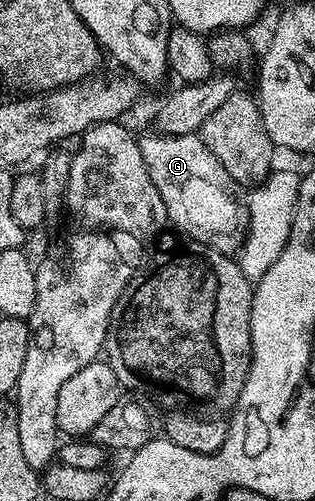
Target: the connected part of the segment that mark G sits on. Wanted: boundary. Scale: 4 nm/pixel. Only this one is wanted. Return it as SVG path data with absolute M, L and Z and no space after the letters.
M152 131L148 137L140 136L138 143L141 155L145 159L145 167L149 171L149 179L153 179L161 195L161 203L165 203L168 222L172 226L175 224L184 233L184 238L200 241L202 245L216 249L224 255L238 254L247 235L247 203L244 194L239 194L242 193L240 186L236 185L229 171L221 167L217 155L213 155L213 151L209 151L203 140L193 133L174 137L168 133Z

